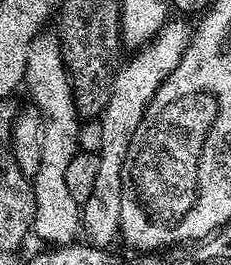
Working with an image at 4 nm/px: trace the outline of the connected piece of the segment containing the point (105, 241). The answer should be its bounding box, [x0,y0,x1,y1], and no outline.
[80,17,191,249]

